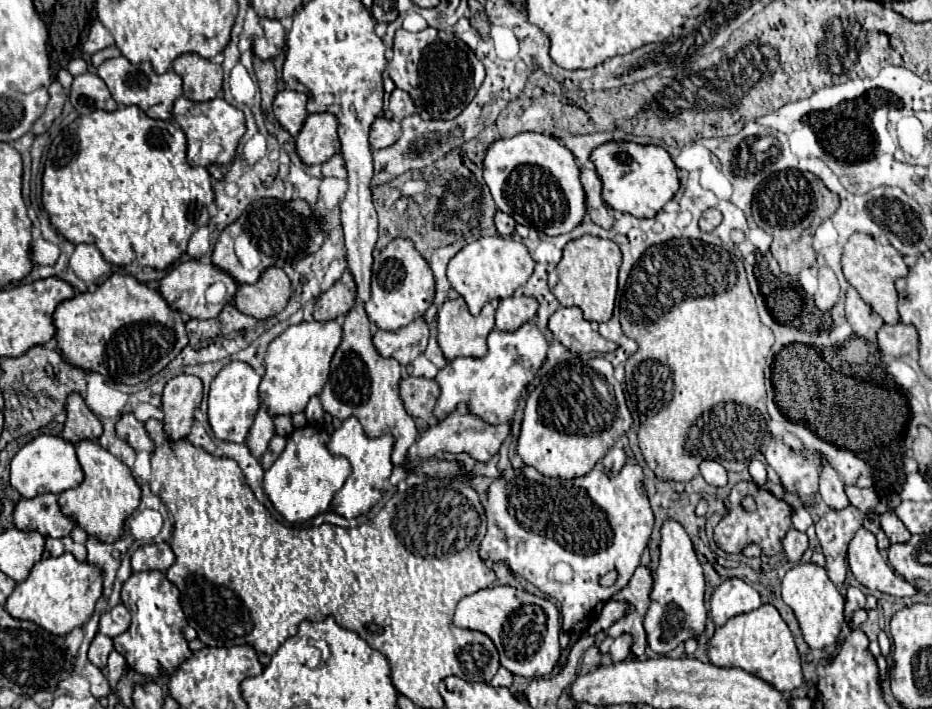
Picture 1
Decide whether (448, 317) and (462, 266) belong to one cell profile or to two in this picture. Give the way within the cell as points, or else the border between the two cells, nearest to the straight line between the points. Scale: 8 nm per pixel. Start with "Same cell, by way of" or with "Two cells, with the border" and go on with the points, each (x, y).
Two cells, with the border (460, 296), (467, 302), (471, 315), (476, 316), (479, 315), (487, 303), (493, 302)

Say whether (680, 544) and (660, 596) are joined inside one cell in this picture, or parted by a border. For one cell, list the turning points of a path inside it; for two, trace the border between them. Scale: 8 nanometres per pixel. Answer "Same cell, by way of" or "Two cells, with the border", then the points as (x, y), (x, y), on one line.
Same cell, by way of (674, 567), (667, 572)

